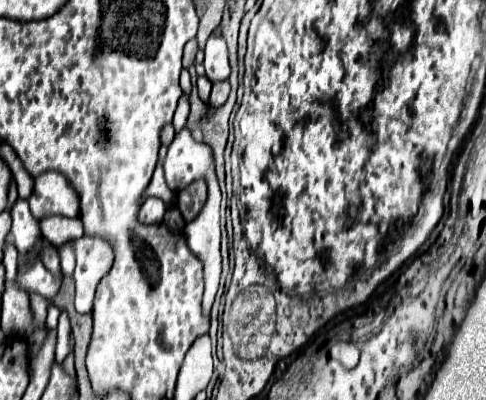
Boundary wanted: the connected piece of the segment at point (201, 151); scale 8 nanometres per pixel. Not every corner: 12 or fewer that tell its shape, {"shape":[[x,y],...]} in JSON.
{"shape":[[186,127],[174,137],[162,165],[170,189],[204,177],[212,205],[220,187],[212,149]]}

